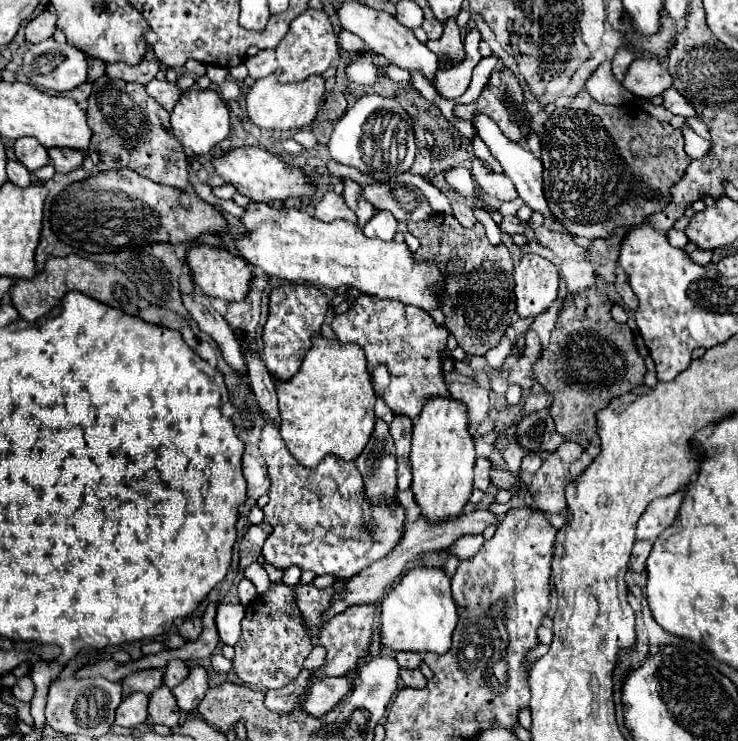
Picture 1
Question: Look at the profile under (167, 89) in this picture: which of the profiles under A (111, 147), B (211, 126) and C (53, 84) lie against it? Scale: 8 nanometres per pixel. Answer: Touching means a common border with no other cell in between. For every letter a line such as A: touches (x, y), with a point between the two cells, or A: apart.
A: touches (155, 100)
B: touches (175, 102)
C: apart

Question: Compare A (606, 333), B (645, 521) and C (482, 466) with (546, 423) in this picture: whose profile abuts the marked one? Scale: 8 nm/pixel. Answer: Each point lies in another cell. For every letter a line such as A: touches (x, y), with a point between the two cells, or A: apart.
A: touches (555, 425)
B: apart
C: apart

